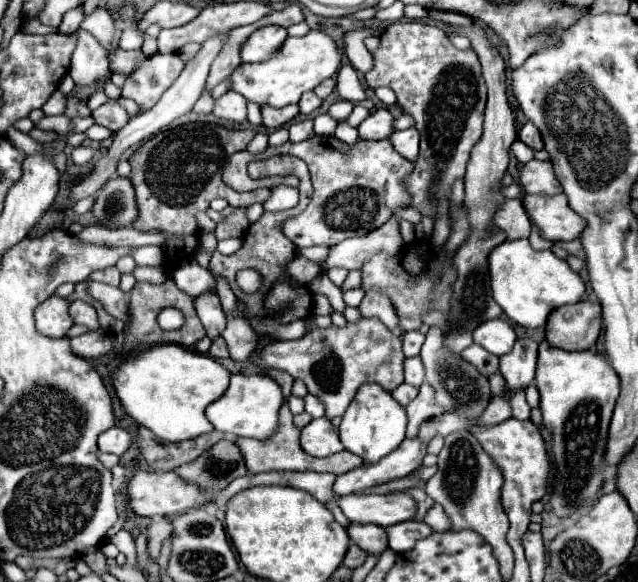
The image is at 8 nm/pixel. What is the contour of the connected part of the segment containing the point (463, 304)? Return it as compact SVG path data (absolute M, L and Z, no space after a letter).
M472 22L468 26L454 26L452 32L468 36L472 42L472 48L478 54L478 60L482 62L482 76L488 86L488 104L486 104L486 120L484 120L484 134L478 140L478 144L472 148L468 166L466 166L466 176L464 176L464 186L466 186L466 198L464 204L468 208L468 222L470 222L470 236L466 242L456 250L452 264L456 270L456 280L452 282L452 298L450 298L450 312L446 314L448 328L444 330L444 338L456 334L456 332L472 332L476 326L480 326L486 320L498 318L502 310L498 304L494 304L492 292L490 292L490 276L488 276L488 264L486 256L490 254L492 248L502 244L506 240L506 234L494 224L494 214L506 200L502 190L502 176L508 168L508 154L510 146L516 140L516 128L514 128L514 114L508 106L508 96L506 96L506 72L504 72L504 60L498 54L498 50L490 44L486 38L482 26L478 22Z

